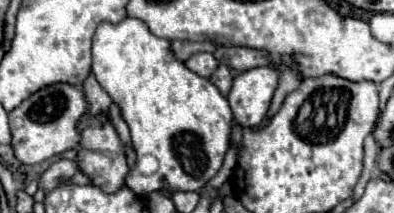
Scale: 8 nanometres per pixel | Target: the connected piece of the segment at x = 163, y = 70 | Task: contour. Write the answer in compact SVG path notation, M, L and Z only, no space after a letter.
M127 16L119 24L101 22L93 36L93 74L97 76L97 82L103 86L103 90L119 106L121 118L131 130L131 144L137 156L153 154L159 160L159 170L153 176L143 176L137 170L127 174L125 184L131 186L135 194L147 196L155 190L197 192L217 174L231 144L233 114L229 102L225 96L221 96L211 80L197 76L185 66L185 62L175 58L169 40L153 36L147 24L139 18Z

